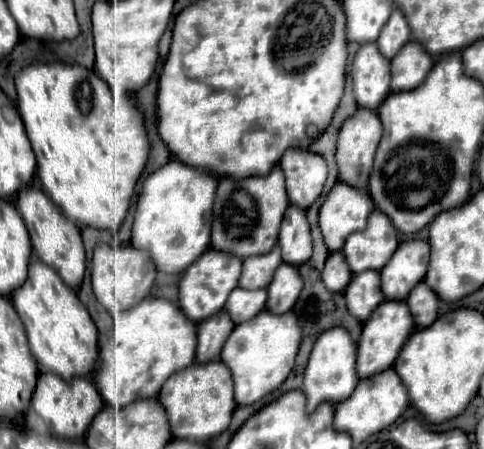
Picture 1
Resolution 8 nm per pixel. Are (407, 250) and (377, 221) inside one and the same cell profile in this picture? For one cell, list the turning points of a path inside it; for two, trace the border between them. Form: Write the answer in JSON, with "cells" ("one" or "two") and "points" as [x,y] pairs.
{"cells":"two","points":[[380,272],[382,267],[392,258],[399,243]]}

